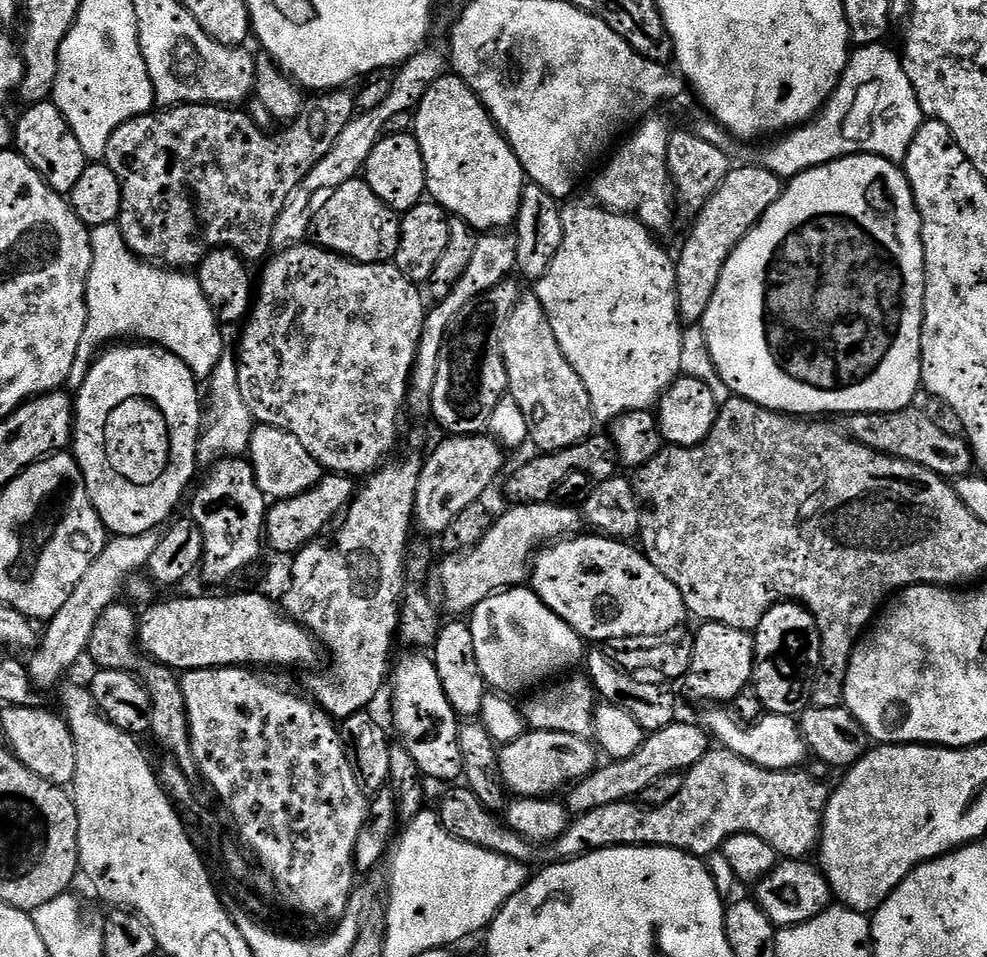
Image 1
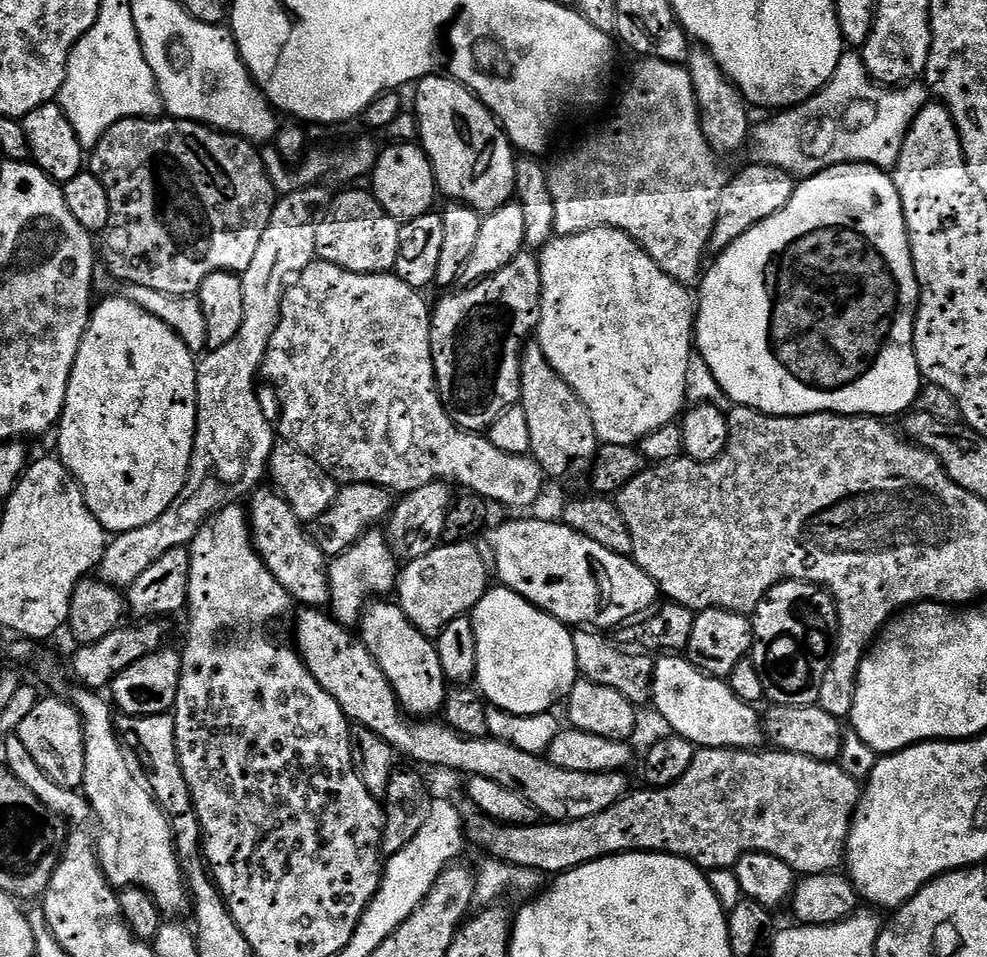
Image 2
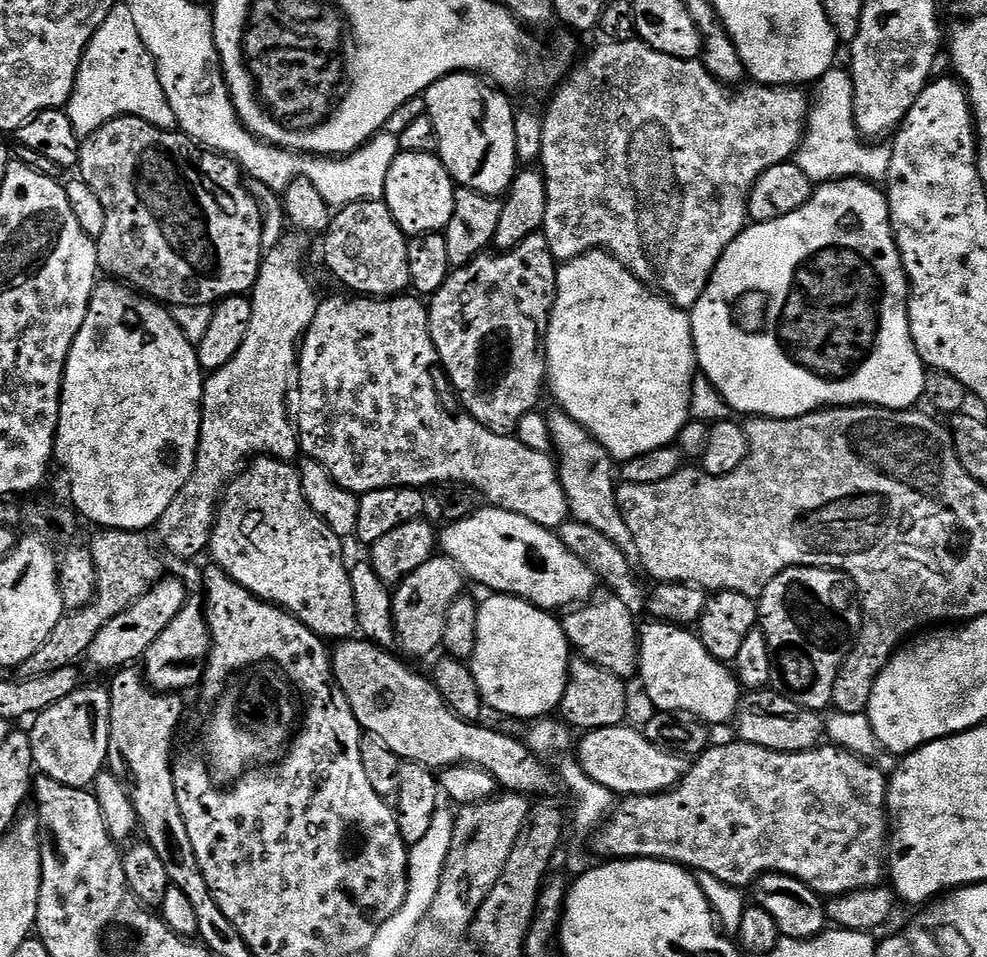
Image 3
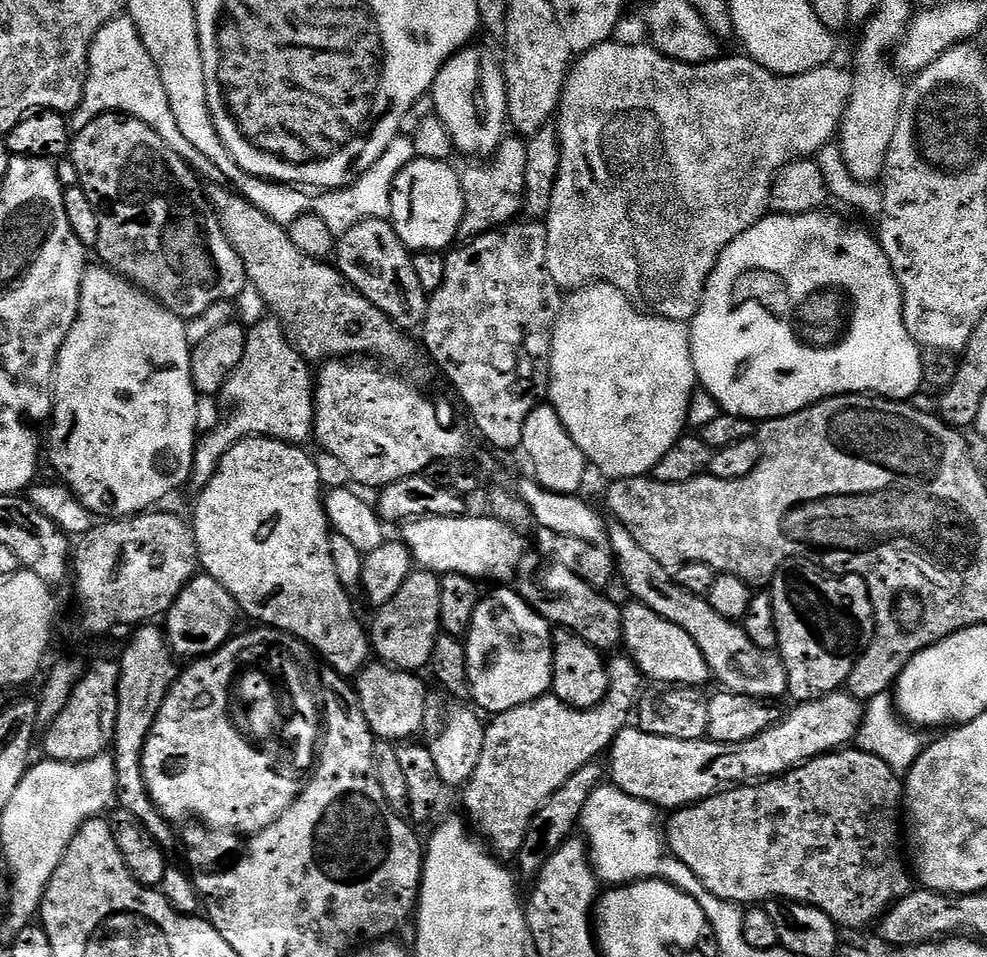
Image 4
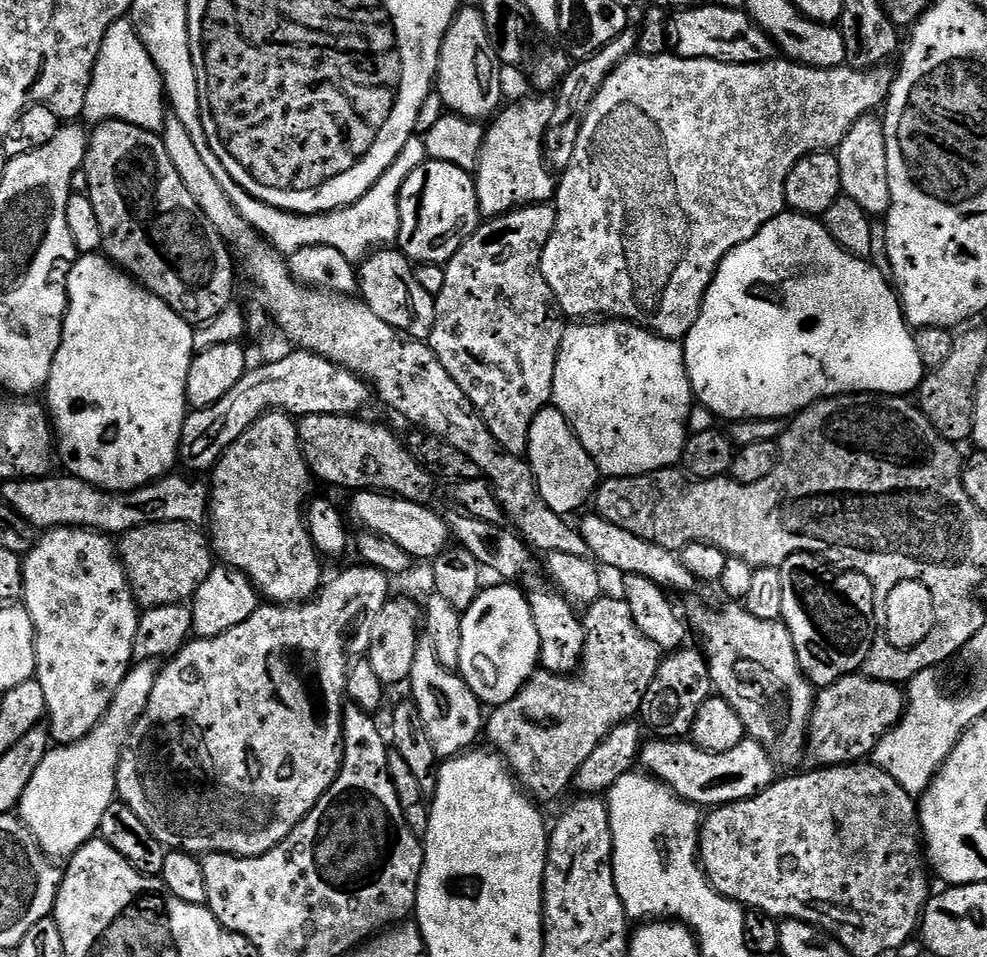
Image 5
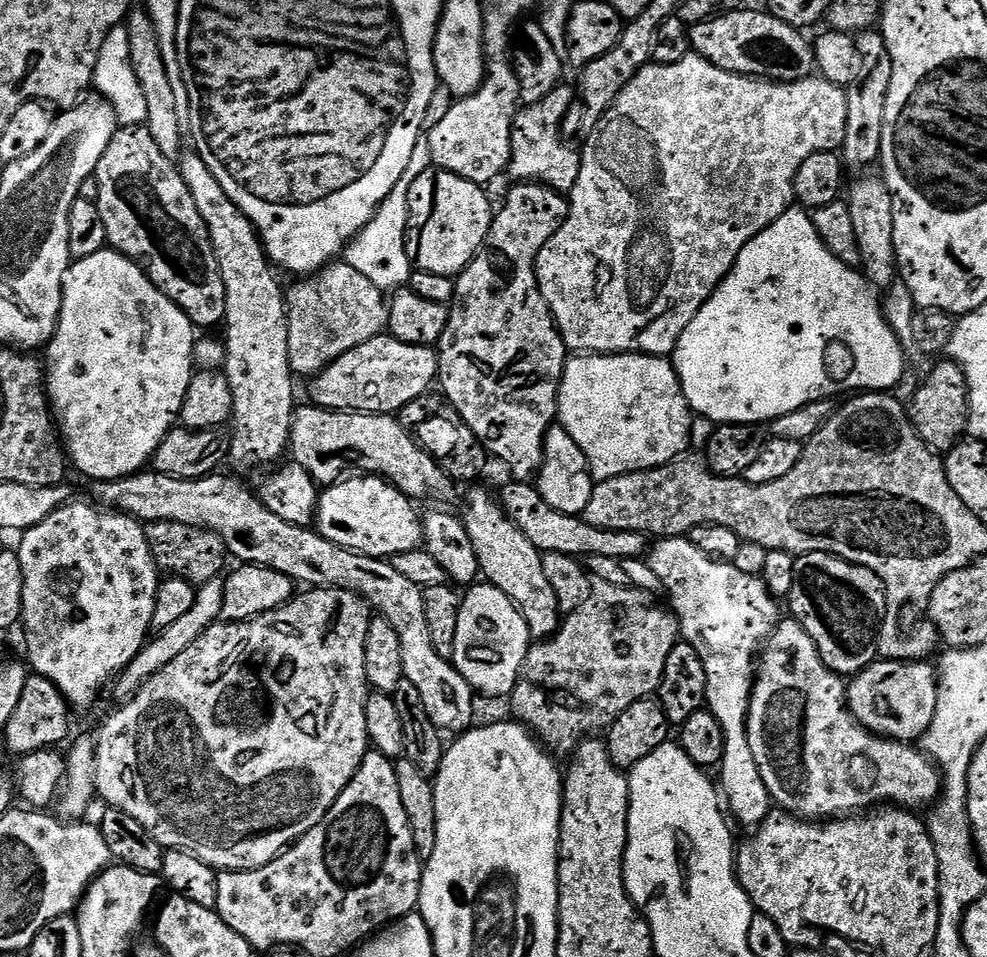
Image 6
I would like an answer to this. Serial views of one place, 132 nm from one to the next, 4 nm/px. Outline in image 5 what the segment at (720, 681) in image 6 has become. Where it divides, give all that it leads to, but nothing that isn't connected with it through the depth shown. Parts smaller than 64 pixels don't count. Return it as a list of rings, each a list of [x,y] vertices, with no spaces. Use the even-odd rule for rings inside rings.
[[[591,514],[578,524],[580,536],[590,546],[591,559],[605,569],[613,568],[619,574],[645,576],[666,590],[677,588],[680,592],[688,592],[698,581],[683,565],[679,555],[673,549],[663,548],[657,544],[638,538],[638,534],[630,534],[630,530],[622,530],[622,526],[614,526],[606,522],[599,514]]]

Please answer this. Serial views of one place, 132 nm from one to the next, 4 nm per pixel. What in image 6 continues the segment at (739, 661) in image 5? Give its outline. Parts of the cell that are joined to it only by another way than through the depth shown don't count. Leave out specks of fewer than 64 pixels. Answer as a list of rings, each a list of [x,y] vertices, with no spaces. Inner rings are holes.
[[[791,618],[781,619],[777,623],[775,632],[764,641],[764,647],[759,653],[758,667],[752,685],[752,697],[748,707],[748,741],[750,742],[750,751],[754,753],[754,762],[758,762],[758,774],[762,778],[762,782],[766,782],[766,790],[772,796],[773,805],[790,816],[799,816],[801,820],[824,822],[829,818],[844,818],[849,814],[860,814],[883,804],[909,810],[921,810],[920,808],[924,807],[927,809],[940,794],[942,783],[940,770],[919,747],[908,742],[886,740],[883,736],[876,736],[873,732],[867,732],[854,719],[848,710],[845,681],[824,665],[810,634],[806,634],[806,630],[802,630],[799,622]]]

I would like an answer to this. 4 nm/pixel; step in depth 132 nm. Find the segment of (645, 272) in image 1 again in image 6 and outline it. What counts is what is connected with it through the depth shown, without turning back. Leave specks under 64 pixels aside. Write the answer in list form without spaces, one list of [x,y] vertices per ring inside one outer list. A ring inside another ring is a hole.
[[[619,352],[618,354],[576,354],[564,361],[564,373],[562,374],[562,382],[560,383],[560,393],[556,399],[556,411],[558,413],[559,427],[565,428],[570,434],[570,438],[574,438],[574,442],[578,442],[578,450],[582,450],[582,454],[586,454],[588,459],[589,472],[593,481],[600,483],[610,478],[620,477],[622,474],[641,472],[642,470],[650,470],[657,468],[663,464],[668,464],[689,451],[688,435],[690,434],[690,426],[692,425],[694,416],[688,406],[688,399],[684,396],[684,391],[680,385],[680,379],[676,376],[676,366],[667,356],[647,356],[641,352]]]

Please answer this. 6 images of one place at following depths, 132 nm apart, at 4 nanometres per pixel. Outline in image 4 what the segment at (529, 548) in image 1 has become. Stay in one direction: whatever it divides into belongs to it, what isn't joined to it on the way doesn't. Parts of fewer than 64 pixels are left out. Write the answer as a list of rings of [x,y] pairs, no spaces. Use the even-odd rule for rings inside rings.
[[[413,570],[402,582],[402,590],[390,598],[390,602],[379,605],[376,617],[370,623],[370,643],[377,661],[389,668],[401,668],[404,672],[419,673],[432,662],[434,642],[442,635],[440,611],[442,594],[440,576],[435,572]]]

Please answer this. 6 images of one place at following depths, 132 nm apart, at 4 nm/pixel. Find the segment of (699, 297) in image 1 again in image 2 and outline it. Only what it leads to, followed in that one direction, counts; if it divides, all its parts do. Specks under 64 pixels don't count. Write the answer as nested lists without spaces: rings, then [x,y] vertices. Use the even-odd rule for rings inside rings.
[[[752,162],[749,168],[742,169],[737,176],[735,173],[729,179],[726,190],[722,190],[720,195],[718,218],[710,245],[711,251],[716,254],[723,252],[738,238],[742,238],[742,234],[746,234],[746,230],[750,230],[755,224],[766,218],[778,214],[778,210],[782,210],[782,206],[786,206],[786,202],[790,202],[796,185],[797,181],[786,170],[759,162]]]

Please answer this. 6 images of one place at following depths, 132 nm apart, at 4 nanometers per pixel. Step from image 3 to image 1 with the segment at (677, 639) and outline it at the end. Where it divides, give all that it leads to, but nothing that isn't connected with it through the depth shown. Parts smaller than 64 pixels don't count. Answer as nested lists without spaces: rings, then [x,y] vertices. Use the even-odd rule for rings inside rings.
[[[712,706],[702,719],[702,727],[719,747],[729,748],[734,754],[746,758],[754,766],[766,770],[790,772],[801,767],[804,759],[809,759],[808,744],[800,729],[797,717],[783,716],[773,712],[764,714],[753,724],[743,724],[731,711],[720,706]]]

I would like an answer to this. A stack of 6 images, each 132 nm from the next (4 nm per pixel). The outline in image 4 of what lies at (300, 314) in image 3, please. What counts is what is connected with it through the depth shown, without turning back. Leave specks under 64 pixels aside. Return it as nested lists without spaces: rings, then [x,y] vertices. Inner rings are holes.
[[[267,318],[268,320],[260,320],[256,325],[251,325],[248,328],[248,341],[246,342],[246,354],[242,354],[242,362],[238,362],[236,367],[236,372],[230,374],[230,378],[224,383],[224,391],[222,393],[222,399],[224,399],[224,404],[228,408],[232,408],[228,412],[228,417],[221,422],[217,428],[212,428],[208,433],[201,435],[199,437],[196,453],[194,454],[194,462],[192,463],[192,479],[191,483],[193,485],[197,484],[197,489],[203,489],[205,485],[208,484],[210,478],[218,470],[220,465],[220,460],[224,455],[229,452],[239,440],[245,440],[248,436],[269,436],[275,440],[284,440],[288,444],[298,444],[301,446],[307,445],[307,440],[311,441],[314,436],[314,429],[316,427],[316,401],[314,399],[314,376],[310,371],[308,373],[308,368],[310,368],[309,361],[305,360],[301,356],[299,350],[297,350],[294,345],[288,341],[288,335],[284,332],[284,325],[280,323],[279,320],[275,318]]]

